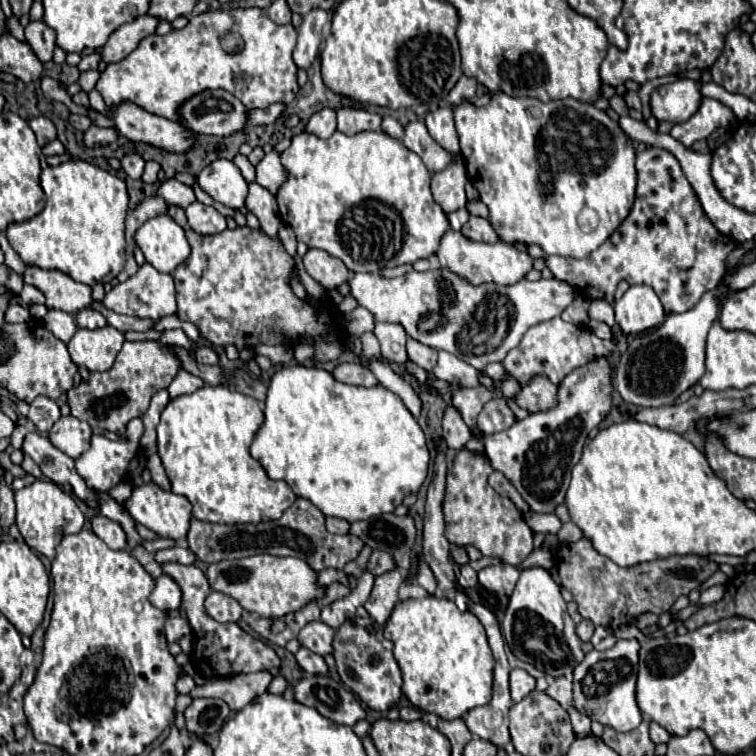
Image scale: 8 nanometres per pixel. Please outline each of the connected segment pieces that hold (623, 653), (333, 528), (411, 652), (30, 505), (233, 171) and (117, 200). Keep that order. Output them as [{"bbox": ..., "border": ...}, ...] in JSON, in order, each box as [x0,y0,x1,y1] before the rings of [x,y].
[{"bbox":[573,639,641,733],"border":[[[619,639],[607,651],[589,651],[575,667],[573,679],[573,707],[605,727],[627,733],[641,723],[641,711],[635,703],[635,679],[639,665],[639,643],[635,639]]]},{"bbox":[327,517,349,533],"border":[[[327,517],[327,531],[329,533],[349,533],[349,521],[337,519],[337,517]]]},{"bbox":[385,597,493,719],"border":[[[423,597],[399,601],[385,625],[385,637],[393,641],[393,653],[403,673],[403,693],[413,707],[435,713],[441,719],[461,719],[473,707],[487,705],[493,685],[493,655],[487,643],[485,629],[469,611],[459,611],[457,605],[445,597]]]},{"bbox":[15,479,85,559],"border":[[[37,479],[31,485],[23,487],[21,491],[15,491],[15,503],[17,503],[17,521],[15,523],[17,523],[23,539],[27,541],[27,545],[31,549],[45,555],[47,559],[55,557],[55,547],[61,541],[61,537],[81,531],[83,521],[85,521],[75,499],[71,495],[67,495],[53,481]]]},{"bbox":[197,159,247,209],"border":[[[217,159],[197,177],[199,187],[217,203],[239,209],[247,197],[247,181],[229,159]]]},{"bbox":[5,159,129,285],"border":[[[71,159],[55,167],[45,167],[41,187],[47,195],[45,209],[23,223],[11,223],[5,231],[11,247],[25,265],[57,269],[85,285],[101,283],[111,269],[117,275],[125,263],[123,231],[129,207],[125,183],[105,169]]]}]

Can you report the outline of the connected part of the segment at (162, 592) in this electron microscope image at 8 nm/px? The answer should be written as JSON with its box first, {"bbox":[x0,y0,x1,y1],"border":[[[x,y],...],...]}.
{"bbox":[149,575,181,613],"border":[[[161,575],[155,581],[155,589],[149,595],[149,601],[157,609],[161,609],[165,613],[173,611],[173,609],[179,609],[179,605],[181,605],[181,589],[169,575]]]}

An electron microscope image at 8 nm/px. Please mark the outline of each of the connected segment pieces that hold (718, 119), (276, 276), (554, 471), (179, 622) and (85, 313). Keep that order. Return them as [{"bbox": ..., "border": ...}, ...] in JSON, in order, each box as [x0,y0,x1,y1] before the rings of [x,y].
[{"bbox":[671,99,735,147],"border":[[[703,99],[697,113],[671,129],[671,135],[681,141],[685,147],[693,147],[693,143],[707,139],[715,129],[727,127],[735,121],[735,113],[715,99]]]},{"bbox":[173,227,341,349],"border":[[[237,227],[235,231],[225,229],[217,235],[199,235],[193,229],[185,229],[187,241],[191,245],[191,255],[173,271],[177,289],[177,317],[181,321],[191,321],[199,327],[201,335],[213,345],[227,347],[229,343],[237,349],[251,349],[257,343],[267,345],[297,345],[305,341],[307,335],[321,335],[327,325],[341,329],[341,315],[333,305],[313,307],[297,299],[289,287],[289,271],[295,259],[287,255],[279,239],[269,239],[261,229],[253,231],[249,227]]]},{"bbox":[471,355,613,515],"border":[[[601,355],[597,359],[591,359],[585,367],[575,367],[557,387],[557,405],[539,411],[539,413],[529,413],[525,419],[515,421],[509,429],[493,435],[481,433],[481,429],[475,425],[471,427],[473,439],[481,441],[485,447],[485,453],[491,461],[491,467],[501,471],[519,491],[519,495],[525,499],[525,503],[531,507],[535,513],[551,515],[555,513],[557,505],[565,503],[565,491],[569,489],[569,479],[571,479],[571,469],[579,463],[581,451],[587,443],[589,431],[595,429],[609,413],[611,409],[611,393],[613,393],[613,367],[609,355]]]},{"bbox":[165,617,191,643],"border":[[[167,617],[165,621],[165,637],[169,643],[179,641],[183,635],[191,633],[191,625],[185,617]]]},{"bbox":[77,309,107,329],"border":[[[81,309],[77,313],[77,323],[79,323],[79,327],[85,327],[85,329],[99,329],[99,327],[107,325],[105,317],[93,309]]]}]

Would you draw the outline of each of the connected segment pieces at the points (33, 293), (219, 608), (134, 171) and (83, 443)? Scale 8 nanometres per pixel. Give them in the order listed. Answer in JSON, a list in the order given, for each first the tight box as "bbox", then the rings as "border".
[{"bbox":[21,285,45,303],"border":[[[25,285],[23,291],[21,291],[21,299],[25,303],[45,303],[45,297],[39,289],[35,289],[33,285]]]},{"bbox":[205,591,243,623],"border":[[[211,591],[205,599],[205,611],[209,617],[213,617],[219,623],[229,623],[229,621],[239,621],[243,615],[243,607],[229,595]]]},{"bbox":[121,155,145,179],"border":[[[125,155],[125,157],[121,159],[121,167],[125,169],[125,173],[127,173],[131,179],[141,179],[145,161],[143,161],[139,155]]]},{"bbox":[49,417,91,459],"border":[[[61,417],[51,433],[49,433],[51,443],[67,453],[69,457],[77,459],[83,451],[89,449],[89,439],[91,439],[91,427],[85,421],[79,421],[77,417]]]}]

